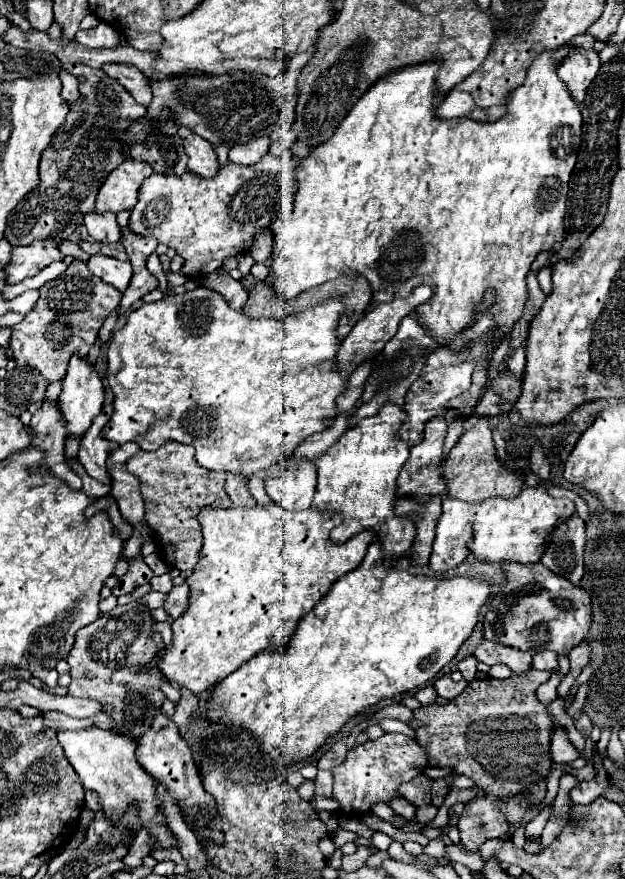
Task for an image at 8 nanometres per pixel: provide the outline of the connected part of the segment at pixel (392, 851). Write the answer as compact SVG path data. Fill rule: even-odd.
M392 842L390 844L390 848L388 848L388 854L390 854L390 858L394 858L394 860L402 860L402 862L412 862L412 858L414 856L410 856L404 848L402 848L402 844L400 842Z

